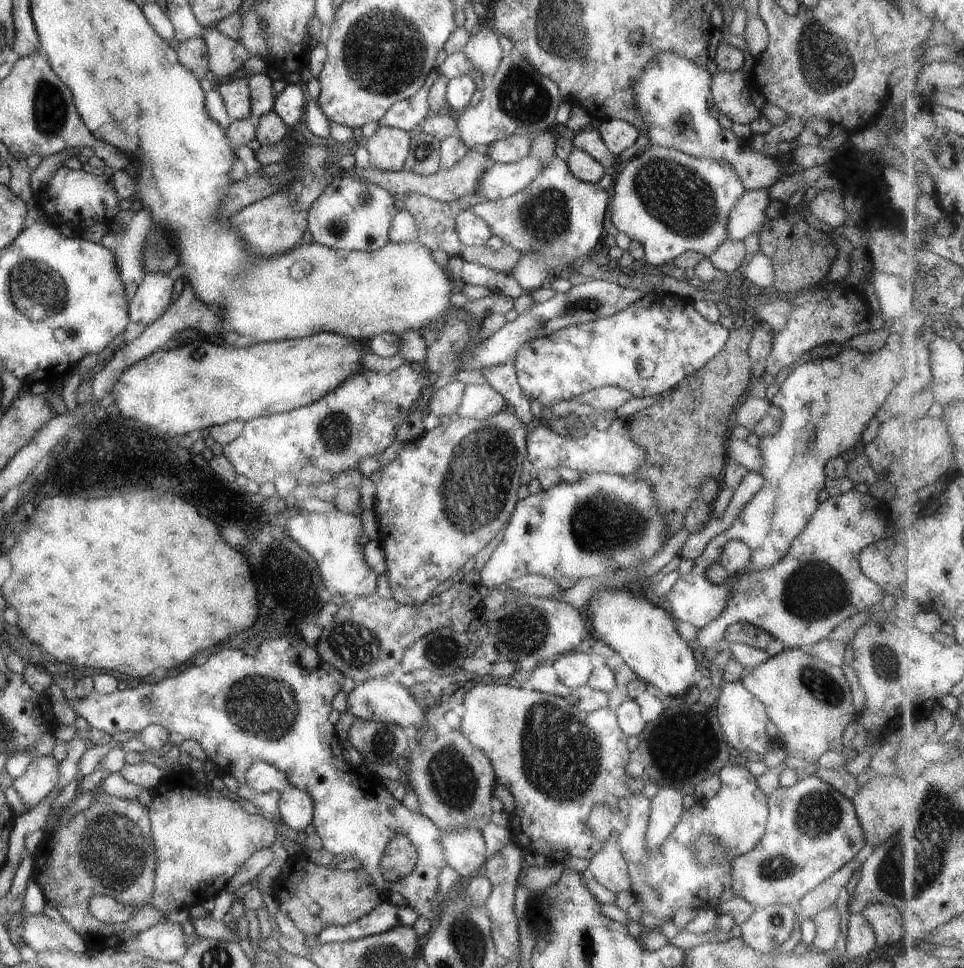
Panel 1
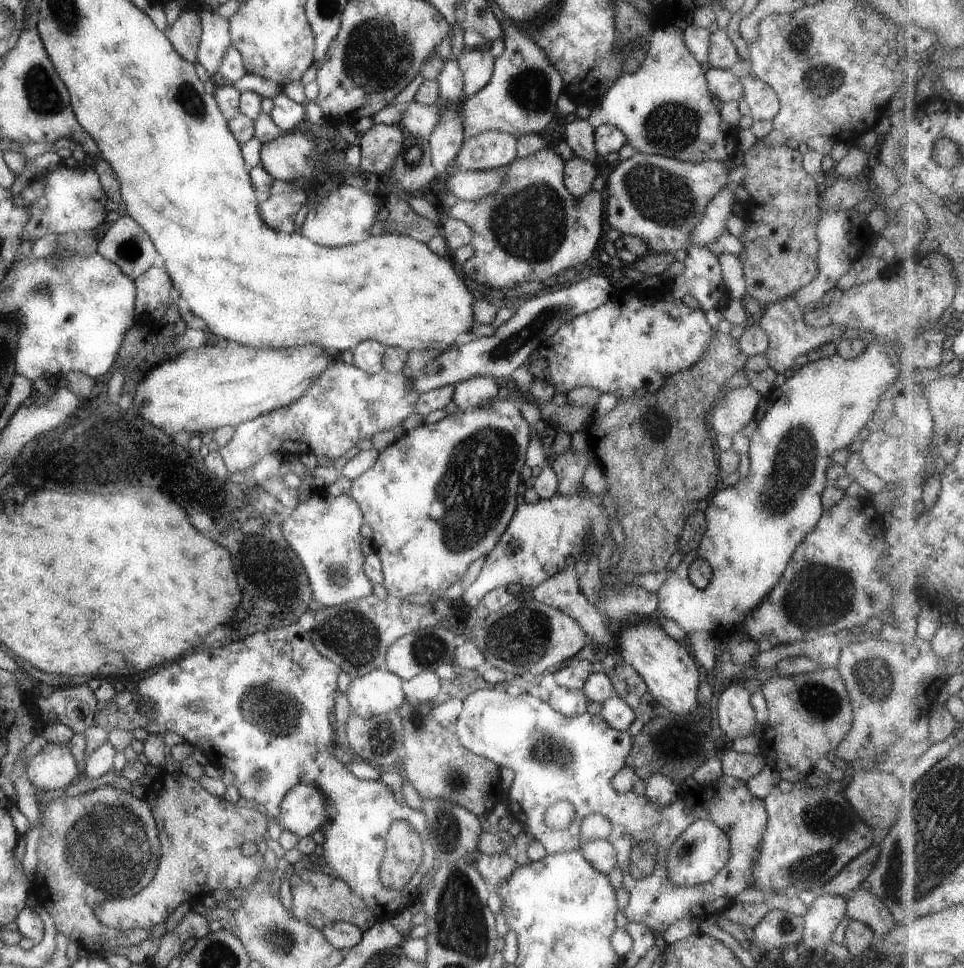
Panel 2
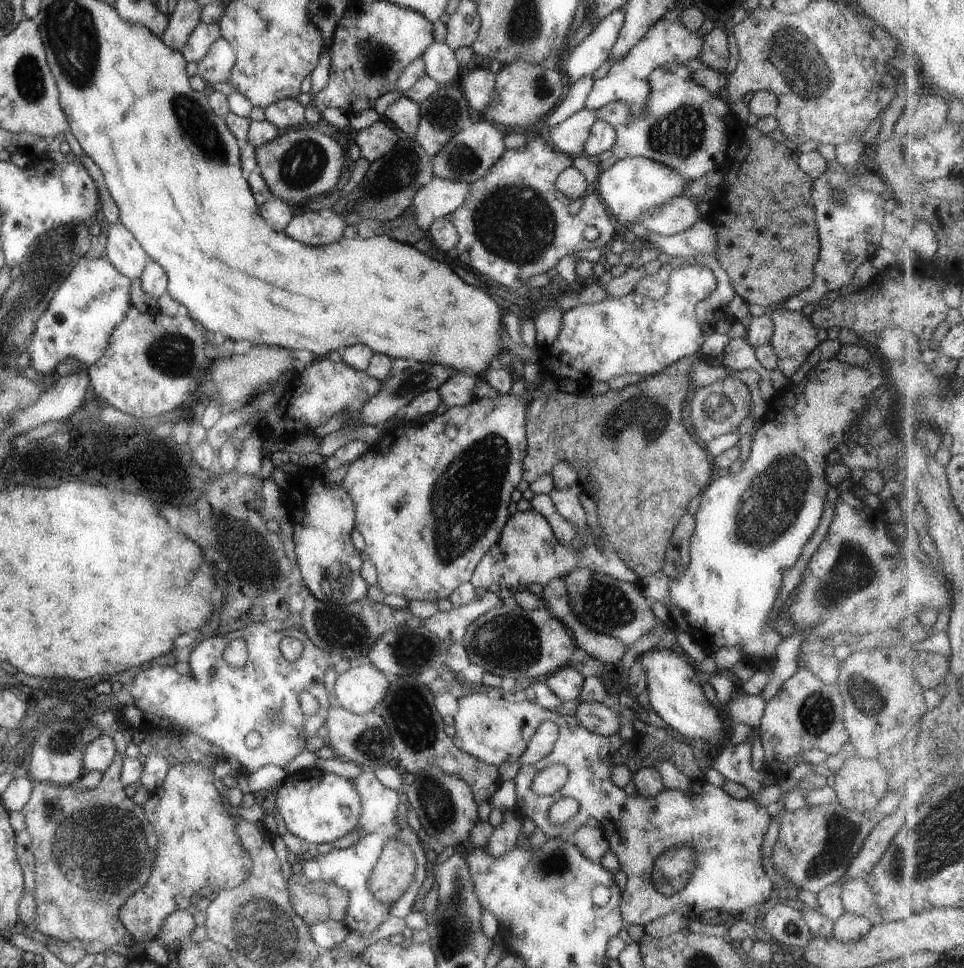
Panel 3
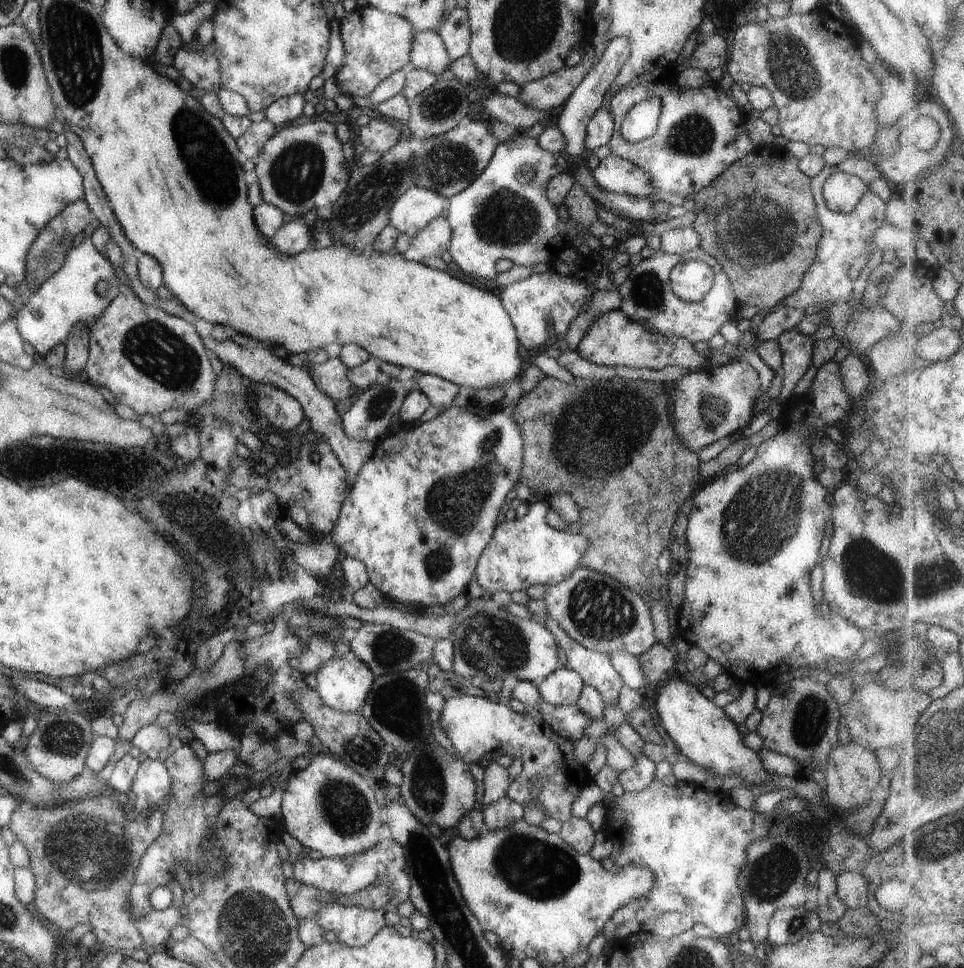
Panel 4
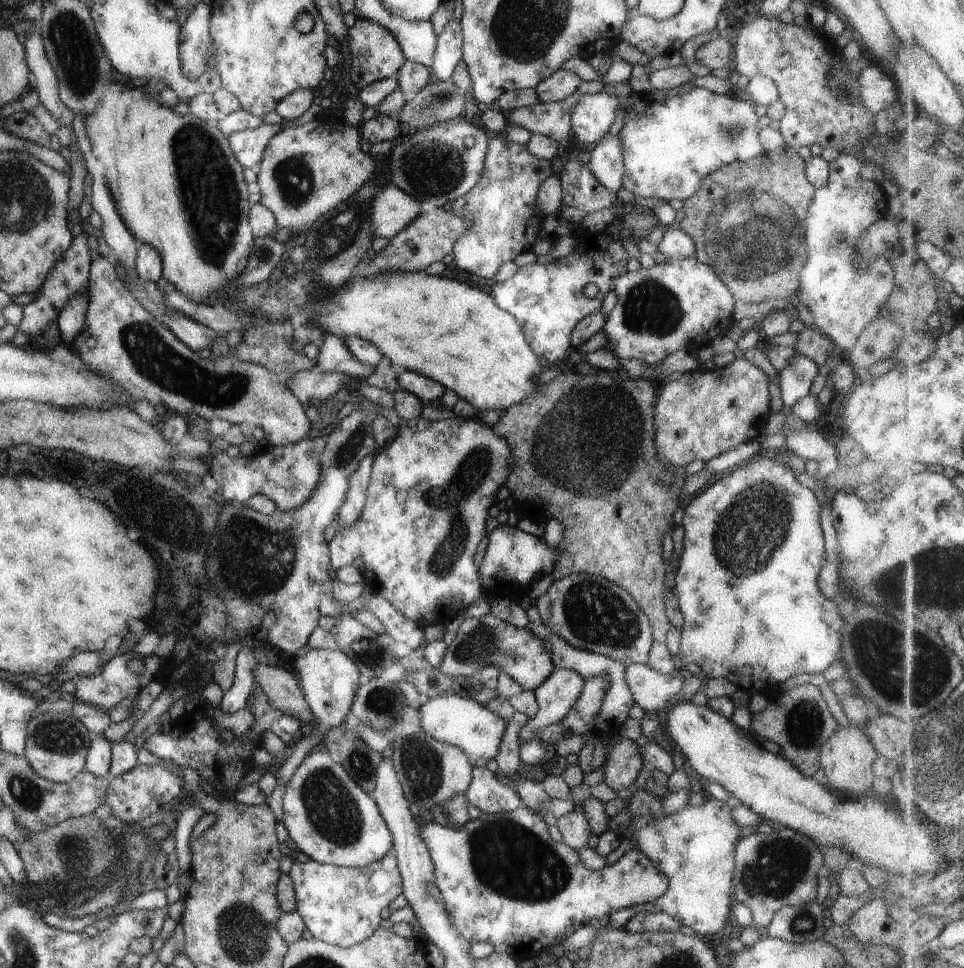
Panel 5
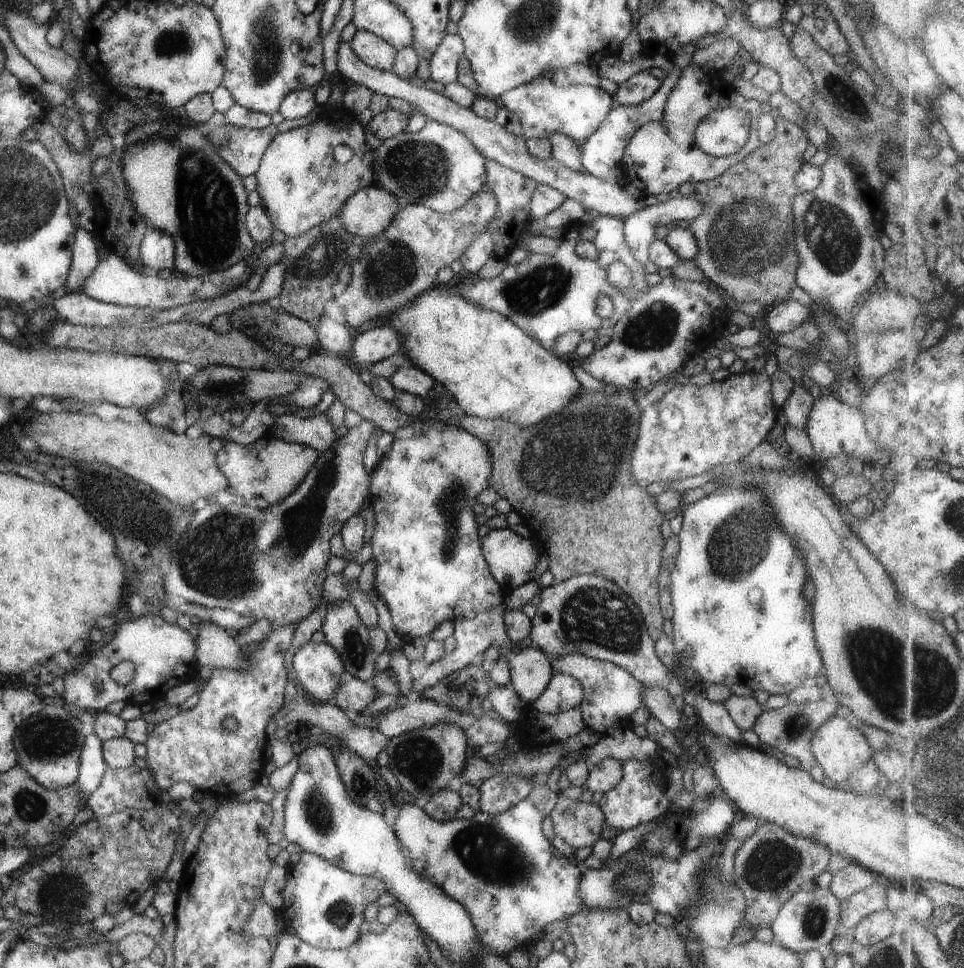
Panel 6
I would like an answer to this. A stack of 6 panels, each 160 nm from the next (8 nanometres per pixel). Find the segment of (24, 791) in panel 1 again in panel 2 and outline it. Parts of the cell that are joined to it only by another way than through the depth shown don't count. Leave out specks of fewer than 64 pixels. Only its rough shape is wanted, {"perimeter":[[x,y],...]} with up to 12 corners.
{"perimeter":[[49,741],[25,767],[41,791],[81,777],[67,745]]}

